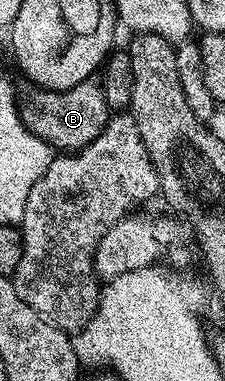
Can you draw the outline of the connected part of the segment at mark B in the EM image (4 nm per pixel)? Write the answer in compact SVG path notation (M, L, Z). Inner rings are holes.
M94 78L63 92L47 92L40 87L30 91L34 92L20 100L20 115L26 128L50 145L51 149L61 150L66 154L80 152L84 146L88 146L88 142L92 142L102 133L112 115L101 83Z

